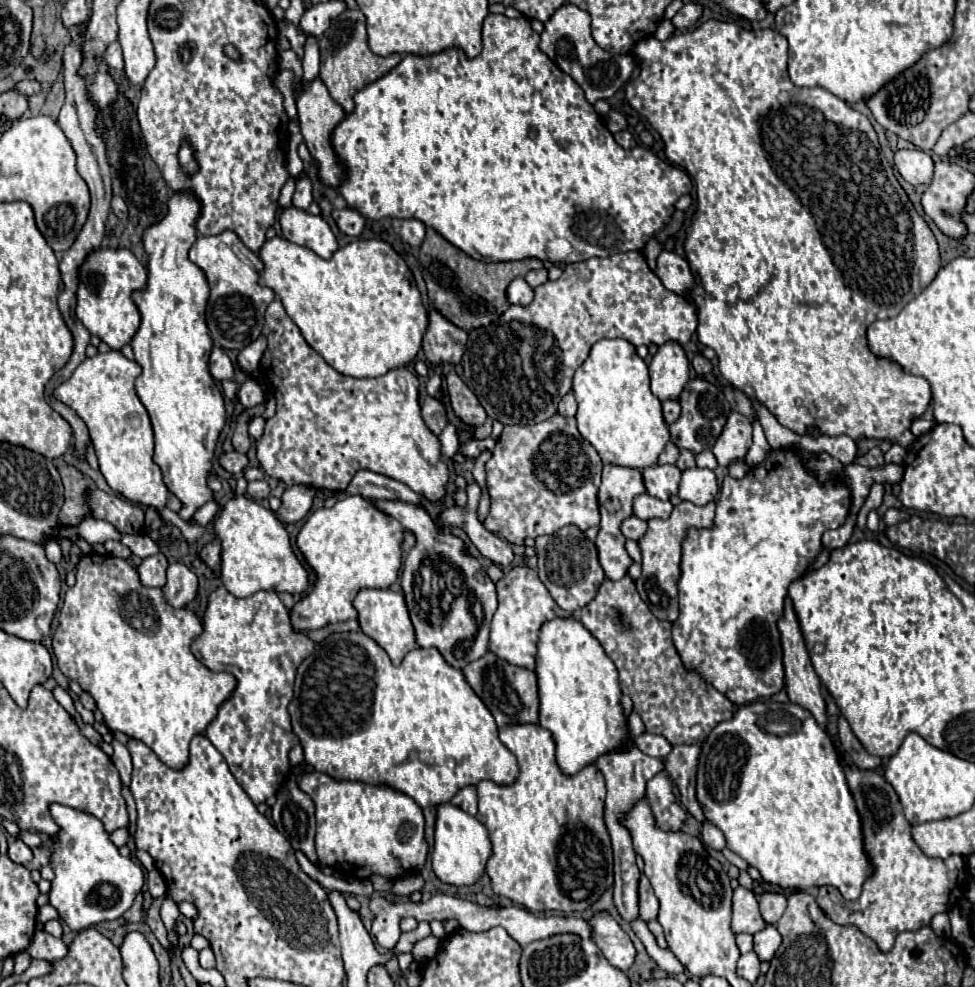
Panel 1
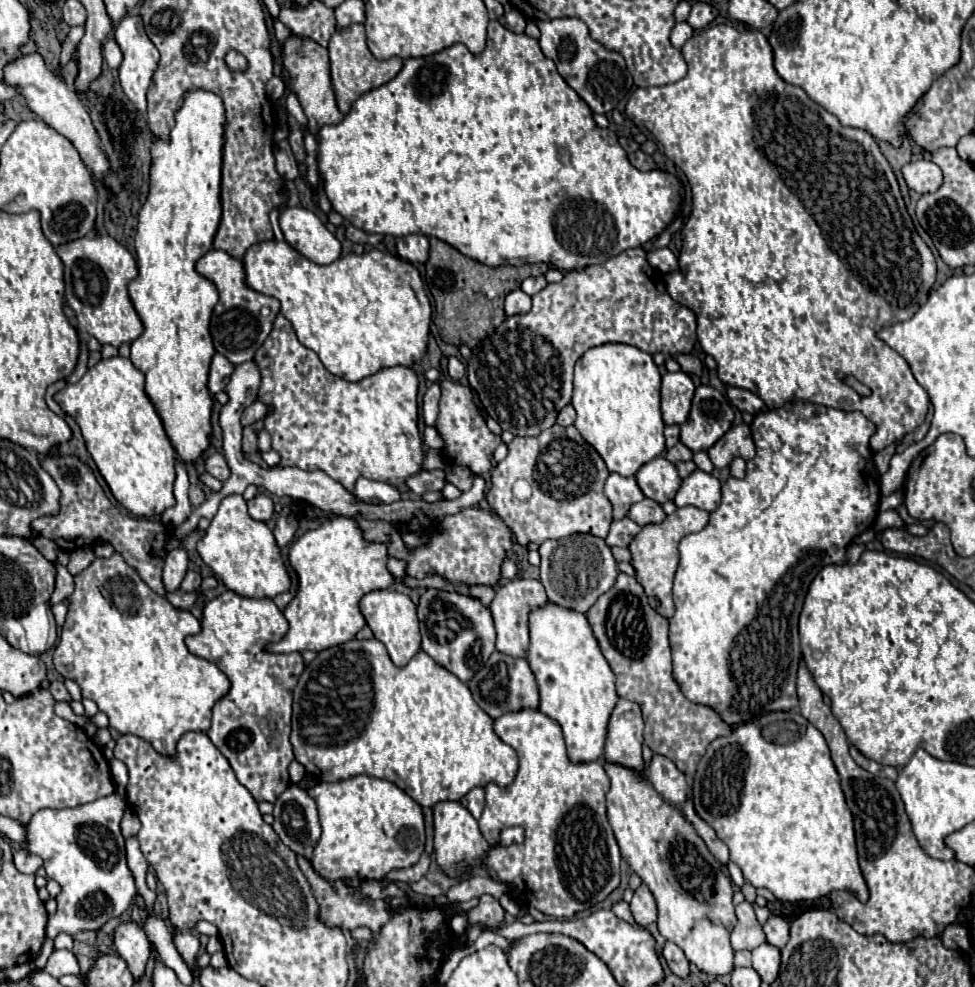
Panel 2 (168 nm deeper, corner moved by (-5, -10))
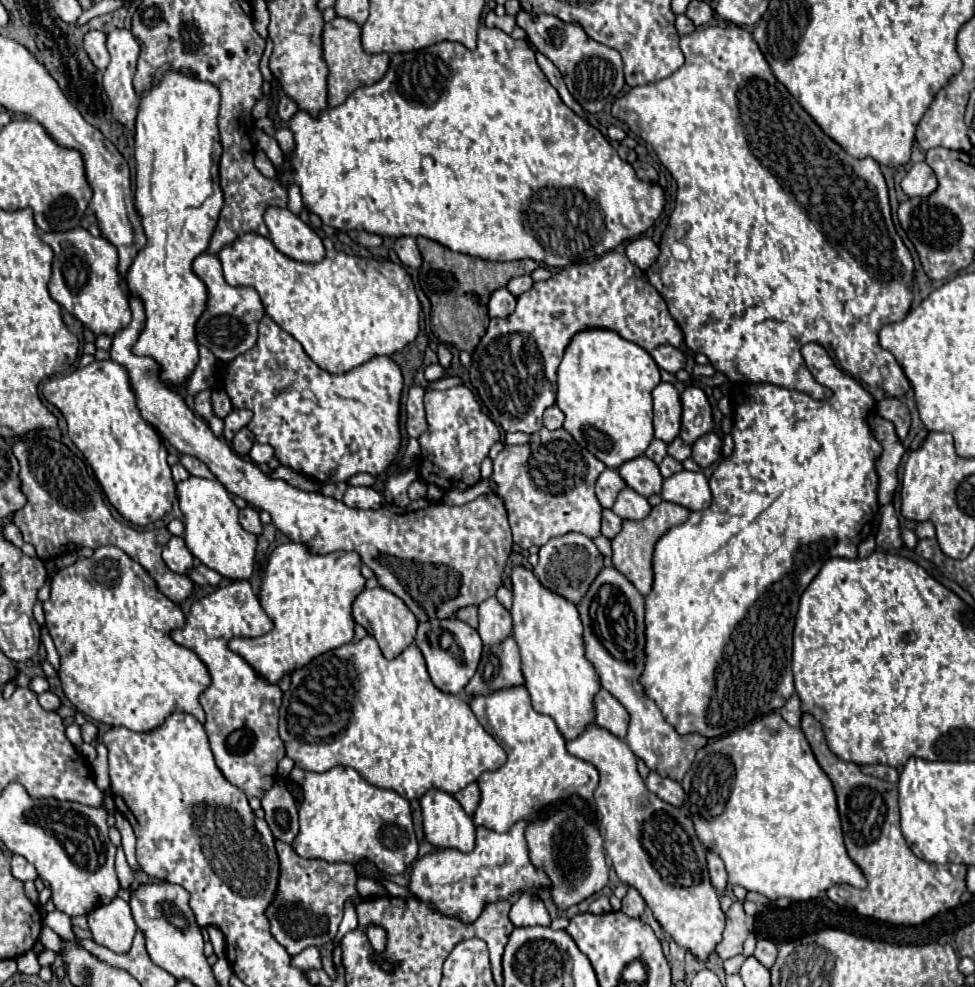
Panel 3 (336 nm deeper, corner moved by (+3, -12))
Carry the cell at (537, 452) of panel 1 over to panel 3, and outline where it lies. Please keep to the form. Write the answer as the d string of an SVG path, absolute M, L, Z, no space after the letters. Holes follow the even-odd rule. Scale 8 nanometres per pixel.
M542 428L522 446L506 444L494 460L492 480L498 484L494 492L506 500L514 542L520 548L530 548L544 546L550 538L568 532L600 536L602 506L594 494L594 480L604 468L604 462L582 448L564 428L554 432Z

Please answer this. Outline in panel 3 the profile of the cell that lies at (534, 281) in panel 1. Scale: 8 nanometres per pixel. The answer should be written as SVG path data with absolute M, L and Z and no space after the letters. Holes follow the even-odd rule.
M516 276L516 278L512 278L510 282L508 282L508 290L514 294L514 296L520 296L522 292L526 292L526 290L530 290L532 288L532 278L530 276Z

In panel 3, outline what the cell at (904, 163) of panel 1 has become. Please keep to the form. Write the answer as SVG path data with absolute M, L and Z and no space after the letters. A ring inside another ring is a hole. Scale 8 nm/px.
M918 162L912 164L900 186L906 196L928 196L936 190L938 182L934 170L926 162Z

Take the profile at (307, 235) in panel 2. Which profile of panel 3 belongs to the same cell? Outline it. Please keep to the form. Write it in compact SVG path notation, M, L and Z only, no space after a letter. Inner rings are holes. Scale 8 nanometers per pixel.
M270 206L264 212L264 222L270 230L270 240L282 254L298 262L318 262L324 258L322 238L288 208Z

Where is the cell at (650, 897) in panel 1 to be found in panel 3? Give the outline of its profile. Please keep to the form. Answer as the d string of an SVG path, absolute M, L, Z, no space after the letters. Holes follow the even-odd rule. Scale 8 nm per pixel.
M628 888L628 894L622 898L622 912L626 912L630 918L640 918L646 908L644 898L636 888Z

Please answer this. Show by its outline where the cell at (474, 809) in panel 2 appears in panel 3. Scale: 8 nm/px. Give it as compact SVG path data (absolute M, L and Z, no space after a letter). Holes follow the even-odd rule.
M472 782L466 788L462 788L460 792L456 792L454 798L462 804L462 808L466 810L468 816L474 816L476 808L478 808L478 802L480 802L480 788L478 788L476 782Z

